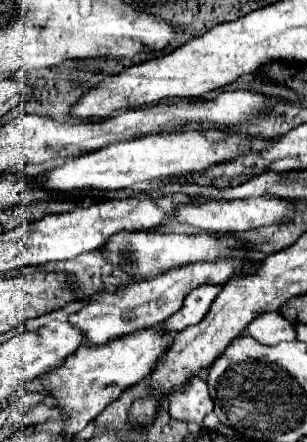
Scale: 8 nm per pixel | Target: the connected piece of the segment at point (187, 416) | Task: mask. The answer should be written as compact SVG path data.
M193 377L189 383L173 391L169 397L169 415L185 423L201 423L205 415L213 411L213 399L209 395L207 383Z

